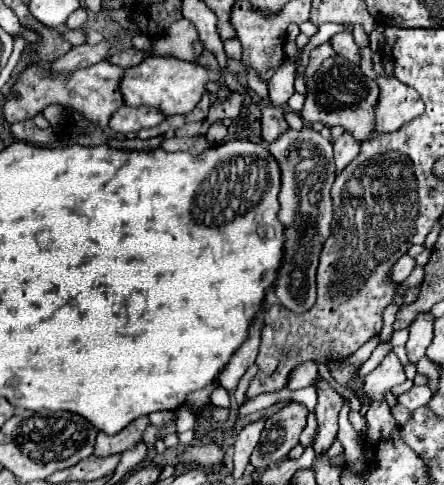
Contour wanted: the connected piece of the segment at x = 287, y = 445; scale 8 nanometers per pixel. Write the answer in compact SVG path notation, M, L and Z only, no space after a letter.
M288 402L278 412L268 416L260 442L256 450L270 460L270 464L278 464L288 456L288 452L298 444L300 432L306 426L308 410L298 402Z

